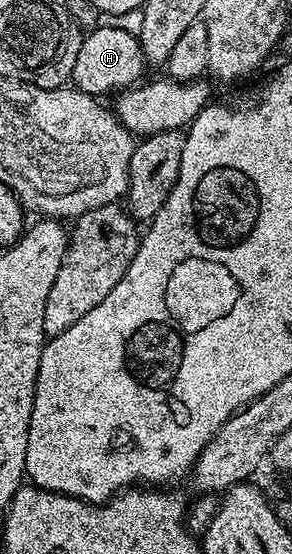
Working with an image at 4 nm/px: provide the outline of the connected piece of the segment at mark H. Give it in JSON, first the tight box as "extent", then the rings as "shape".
{"extent":[70,24,148,96],"shape":[[[102,24],[83,37],[80,52],[76,56],[76,68],[72,68],[70,77],[73,89],[103,96],[102,94],[113,95],[115,92],[128,90],[131,86],[141,83],[145,70],[148,70],[148,63],[146,54],[138,43],[137,33],[130,31],[129,34],[122,26]]]}

